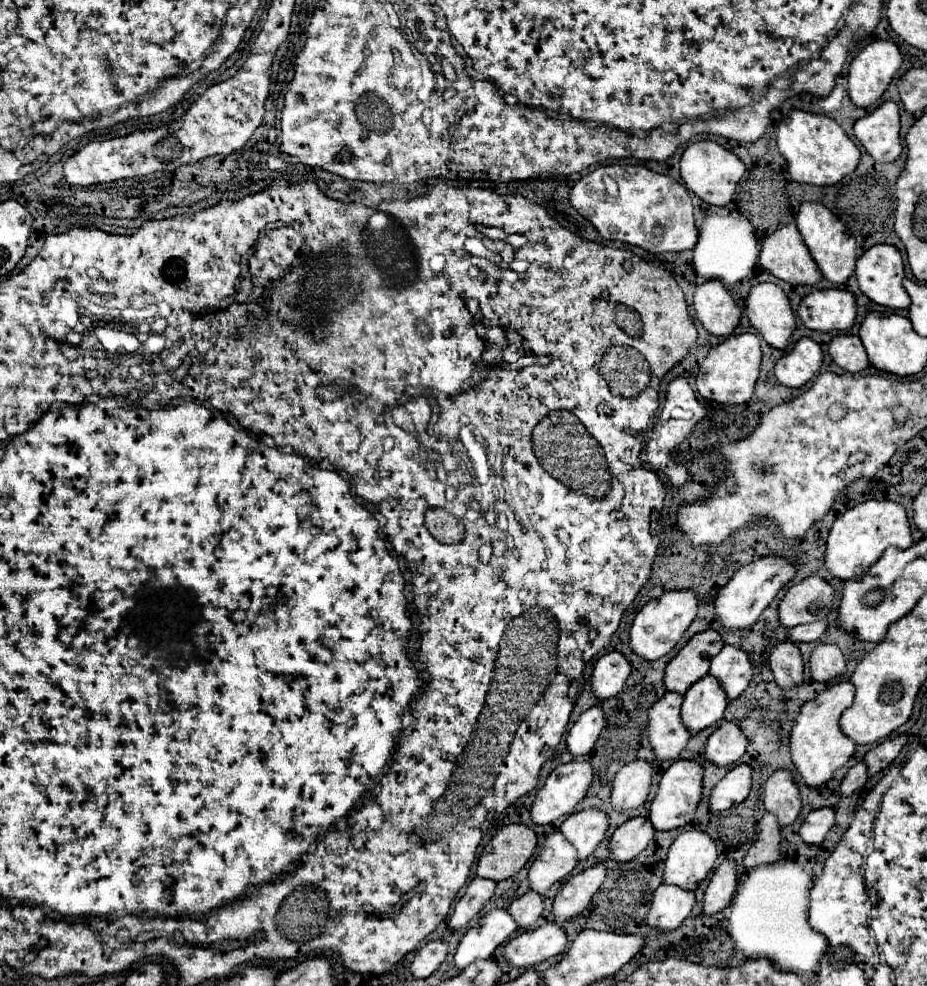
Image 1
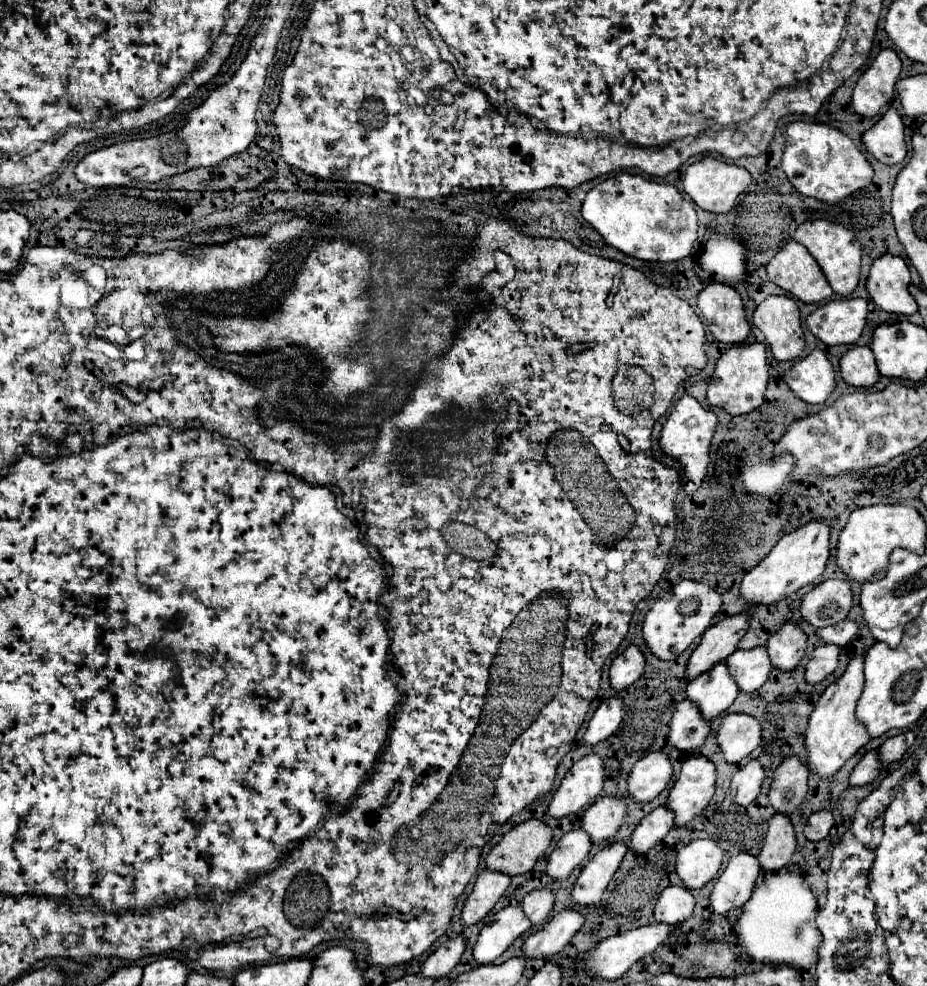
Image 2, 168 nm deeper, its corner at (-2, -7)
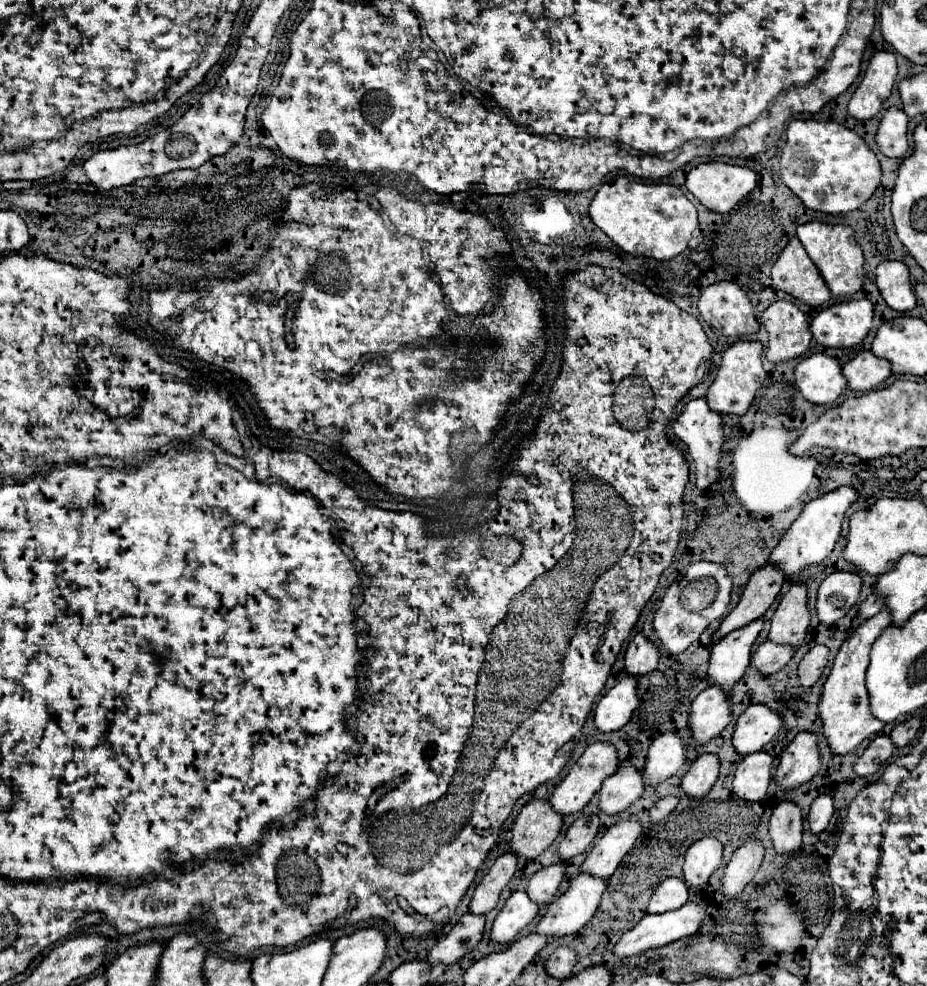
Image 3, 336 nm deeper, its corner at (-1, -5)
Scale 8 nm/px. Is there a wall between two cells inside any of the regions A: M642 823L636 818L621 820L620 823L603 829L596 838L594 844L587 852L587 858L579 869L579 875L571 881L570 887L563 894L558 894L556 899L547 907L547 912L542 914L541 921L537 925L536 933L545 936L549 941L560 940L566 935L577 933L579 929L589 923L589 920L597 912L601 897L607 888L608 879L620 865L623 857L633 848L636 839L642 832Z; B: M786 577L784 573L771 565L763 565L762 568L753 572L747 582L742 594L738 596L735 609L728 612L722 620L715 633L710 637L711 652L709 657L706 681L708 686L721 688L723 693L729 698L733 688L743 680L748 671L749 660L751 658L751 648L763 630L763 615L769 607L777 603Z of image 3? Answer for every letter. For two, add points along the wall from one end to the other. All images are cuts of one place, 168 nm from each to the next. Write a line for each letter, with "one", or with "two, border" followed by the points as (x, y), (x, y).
A: two, border (580, 872), (586, 871), (590, 875), (607, 880)
B: two, border (762, 618), (757, 618), (739, 628), (731, 630), (712, 644)

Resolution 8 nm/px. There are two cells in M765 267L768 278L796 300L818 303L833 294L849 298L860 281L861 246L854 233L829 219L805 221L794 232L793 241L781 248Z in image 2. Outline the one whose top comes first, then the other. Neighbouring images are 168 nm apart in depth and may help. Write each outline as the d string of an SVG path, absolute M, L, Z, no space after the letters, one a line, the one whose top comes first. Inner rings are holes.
M821 218L802 223L794 232L793 240L804 245L816 259L834 294L849 298L860 281L861 269L861 246L854 233L840 223Z
M798 241L787 243L769 261L765 271L770 281L788 291L796 300L811 304L833 298L834 290L816 259Z

